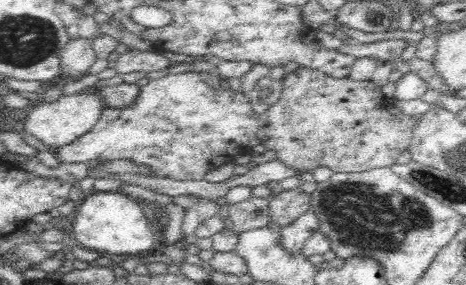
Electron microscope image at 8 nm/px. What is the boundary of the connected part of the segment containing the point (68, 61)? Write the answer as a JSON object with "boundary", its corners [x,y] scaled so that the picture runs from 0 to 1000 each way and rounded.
{"boundary":[[[176,137],[148,144],[131,189],[131,274],[142,270],[163,284],[191,263],[193,242],[210,207],[189,144]]]}

